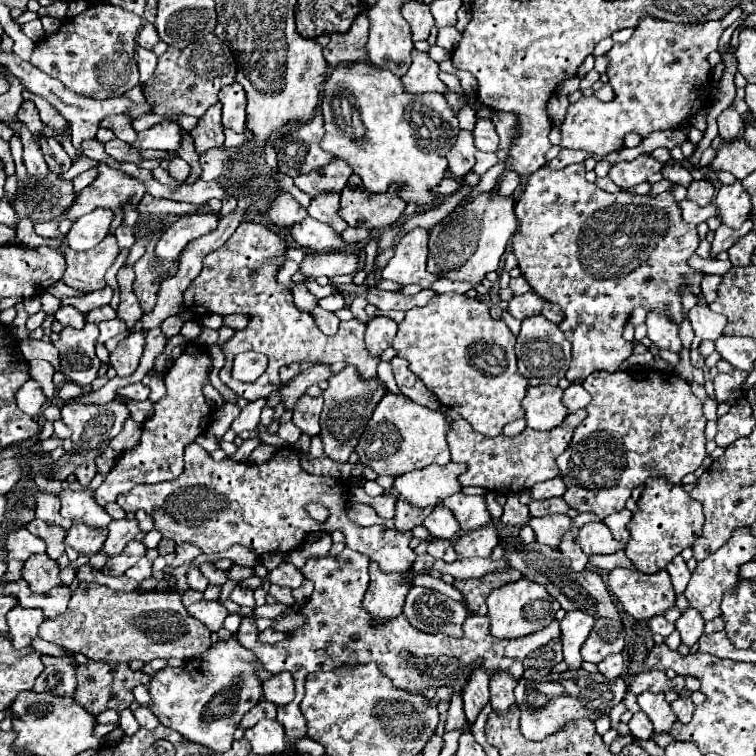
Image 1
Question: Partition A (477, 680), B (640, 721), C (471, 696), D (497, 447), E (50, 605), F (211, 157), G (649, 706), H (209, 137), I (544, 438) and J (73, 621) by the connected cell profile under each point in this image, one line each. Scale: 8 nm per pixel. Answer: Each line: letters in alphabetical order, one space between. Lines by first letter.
A C
B
D I
E
F
G
H
J

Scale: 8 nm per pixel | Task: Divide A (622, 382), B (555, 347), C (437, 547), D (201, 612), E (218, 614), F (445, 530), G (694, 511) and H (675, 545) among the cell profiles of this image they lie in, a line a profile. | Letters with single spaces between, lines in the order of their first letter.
A
B
C
D E
F
G H

